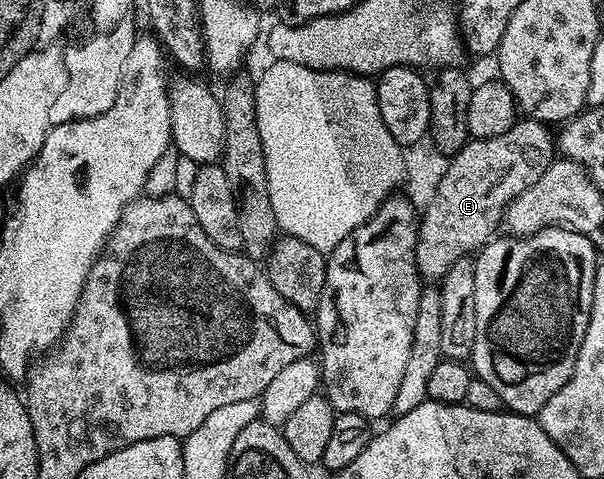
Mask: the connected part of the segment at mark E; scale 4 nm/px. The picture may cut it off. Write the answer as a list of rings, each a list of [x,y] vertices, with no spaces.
[[[520,119],[505,134],[497,134],[497,138],[468,139],[461,151],[450,157],[431,202],[420,215],[415,247],[420,277],[438,281],[456,261],[478,253],[496,235],[495,227],[504,223],[513,198],[521,190],[529,190],[556,156],[556,137],[539,120]]]

